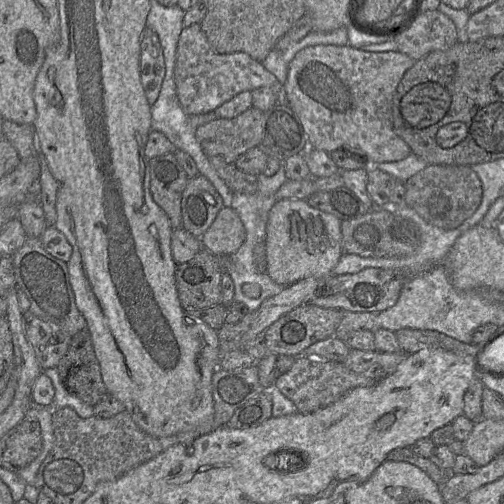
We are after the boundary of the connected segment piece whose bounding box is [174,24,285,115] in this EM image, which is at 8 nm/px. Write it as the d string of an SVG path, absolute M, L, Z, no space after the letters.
M193 24L181 31L176 51L174 80L179 103L188 115L213 112L238 93L260 87L269 88L276 95L277 102L285 103L283 84L267 71L261 62L243 52L221 55L216 53L209 45L200 24Z

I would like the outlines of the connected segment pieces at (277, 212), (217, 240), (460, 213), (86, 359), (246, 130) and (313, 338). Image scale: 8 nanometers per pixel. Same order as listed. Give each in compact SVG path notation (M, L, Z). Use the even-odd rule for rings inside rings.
M277 200L269 212L266 225L267 274L274 282L284 286L309 277L332 275L343 254L341 242L341 221L334 215L310 206L306 200Z
M223 206L214 222L200 238L203 248L214 255L234 254L244 243L245 227L231 207Z
M429 164L404 182L404 202L429 224L445 230L460 227L477 210L482 184L471 166Z
M87 329L71 337L68 350L57 369L65 388L92 407L107 393Z
M251 107L240 115L231 118L215 118L197 128L195 137L208 157L220 157L227 164L234 164L239 156L257 147L262 142L265 128L265 113Z
M303 304L282 315L264 332L268 353L301 356L312 344L334 335L344 311Z

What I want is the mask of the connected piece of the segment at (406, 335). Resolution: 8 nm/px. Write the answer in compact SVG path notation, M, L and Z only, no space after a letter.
M404 328L394 332L399 349L407 354L426 348L441 348L458 354L471 362L474 367L479 366L476 360L478 352L485 344L463 343L452 337L432 330L418 330Z

